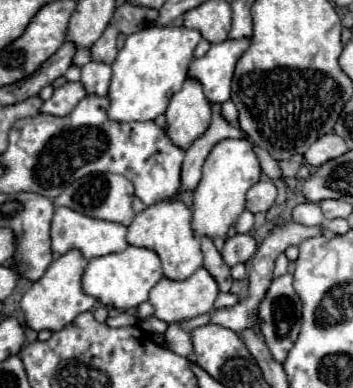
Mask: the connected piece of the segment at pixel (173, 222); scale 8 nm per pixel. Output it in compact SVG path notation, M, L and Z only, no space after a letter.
M178 197L162 199L154 205L146 207L142 213L138 213L134 217L134 221L128 225L126 239L130 245L148 247L148 249L156 251L162 261L164 277L168 277L168 279L186 279L202 265L200 239L194 235L194 229L192 229L192 211Z

